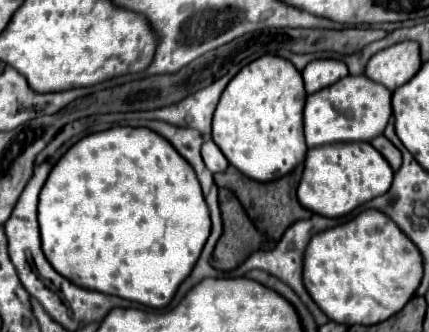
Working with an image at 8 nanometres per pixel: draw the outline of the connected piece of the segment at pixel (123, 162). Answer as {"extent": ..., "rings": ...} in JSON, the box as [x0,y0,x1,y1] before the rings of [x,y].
{"extent":[38,127,210,307],"rings":[[[112,127],[74,143],[50,171],[38,203],[42,251],[68,281],[146,307],[166,307],[210,235],[208,207],[190,163],[148,127]]]}

